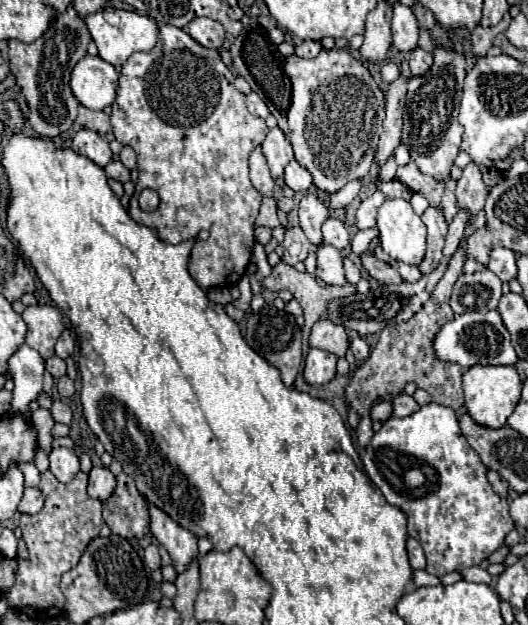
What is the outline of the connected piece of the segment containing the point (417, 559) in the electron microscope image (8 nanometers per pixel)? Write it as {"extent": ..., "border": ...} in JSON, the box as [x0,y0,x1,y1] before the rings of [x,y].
{"extent":[406,537,426,569],"border":[[[408,537],[406,541],[406,551],[408,551],[408,557],[410,557],[410,565],[412,569],[424,569],[426,567],[426,559],[424,559],[424,551],[420,547],[420,543],[412,537]]]}

